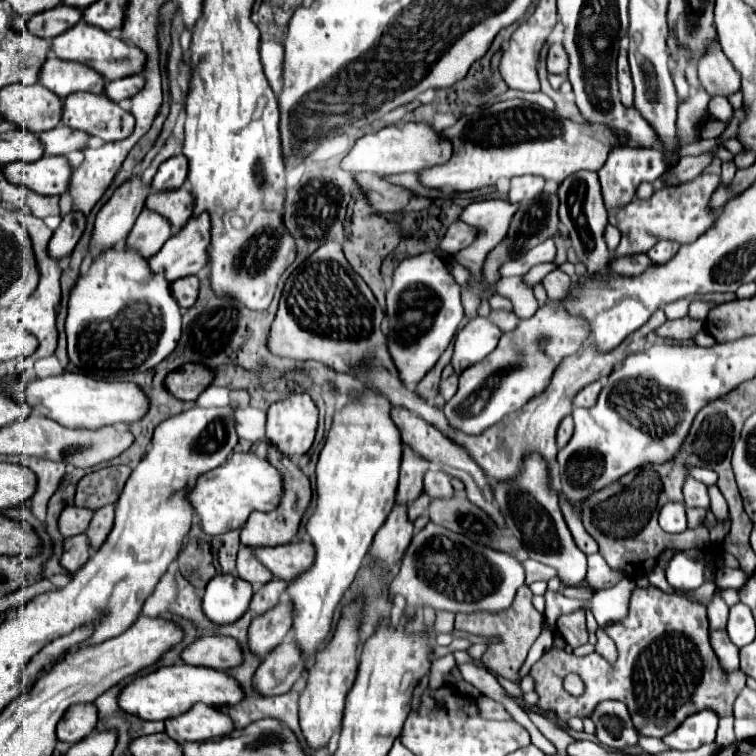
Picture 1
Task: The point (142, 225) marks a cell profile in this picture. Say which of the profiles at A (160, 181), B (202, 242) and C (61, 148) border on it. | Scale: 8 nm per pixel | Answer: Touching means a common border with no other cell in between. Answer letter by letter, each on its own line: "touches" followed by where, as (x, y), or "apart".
A: apart
B: touches (162, 246)
C: apart

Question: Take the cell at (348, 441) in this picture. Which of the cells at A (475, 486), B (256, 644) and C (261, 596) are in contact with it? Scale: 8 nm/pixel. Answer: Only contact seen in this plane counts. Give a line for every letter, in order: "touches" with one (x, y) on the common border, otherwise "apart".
A: touches (396, 426)
B: touches (292, 614)
C: touches (284, 590)

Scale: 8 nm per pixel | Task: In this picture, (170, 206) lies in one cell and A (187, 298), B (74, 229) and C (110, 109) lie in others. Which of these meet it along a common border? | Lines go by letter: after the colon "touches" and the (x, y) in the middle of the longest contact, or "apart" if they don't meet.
A: apart
B: apart
C: apart

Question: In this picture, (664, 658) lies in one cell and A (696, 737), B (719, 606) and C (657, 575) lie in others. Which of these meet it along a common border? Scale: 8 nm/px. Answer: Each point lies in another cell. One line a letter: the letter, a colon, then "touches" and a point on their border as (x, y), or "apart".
A: touches (692, 714)
B: touches (708, 618)
C: touches (661, 589)

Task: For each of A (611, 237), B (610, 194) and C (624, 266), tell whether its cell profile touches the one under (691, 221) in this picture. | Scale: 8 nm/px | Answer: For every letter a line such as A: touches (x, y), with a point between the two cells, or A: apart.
A: touches (620, 236)
B: touches (623, 206)
C: touches (628, 255)

